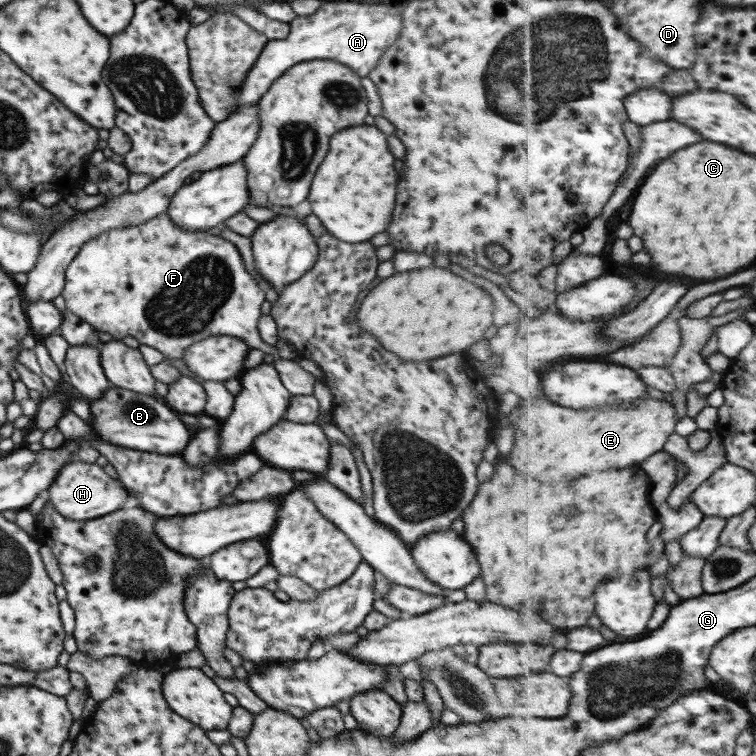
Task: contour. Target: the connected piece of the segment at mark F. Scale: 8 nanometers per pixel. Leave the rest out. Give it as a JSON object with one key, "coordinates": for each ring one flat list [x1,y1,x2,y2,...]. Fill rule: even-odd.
{"coordinates":[[162,212,143,224,110,228,83,243,64,270,60,295,64,298,65,308,95,330,111,334,113,339,132,336,139,344,151,346,167,358,181,359,183,350,193,342,223,334,240,338,249,348,271,355,273,362,279,361,274,345,265,344,260,339,257,321,264,292,247,274,239,251,209,231,185,232,179,229,168,214],[213,316,215,326,207,326]]}

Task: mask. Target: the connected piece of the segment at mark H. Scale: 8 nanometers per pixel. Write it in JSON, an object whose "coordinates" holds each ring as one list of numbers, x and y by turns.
{"coordinates":[[69,462,59,470,55,482,49,490,49,501,55,510,68,519,82,521,83,519,99,518,105,514,119,510,125,502,125,490,113,478,109,478,97,464]]}

